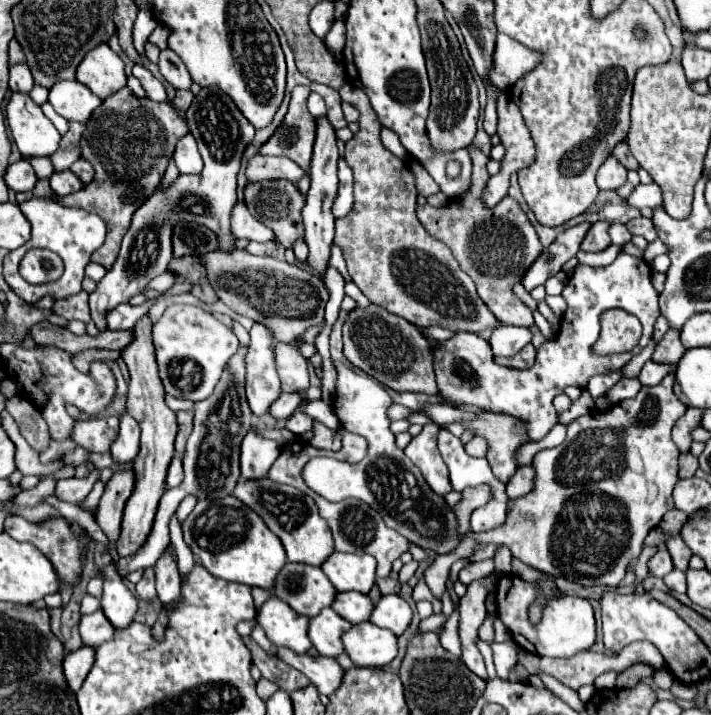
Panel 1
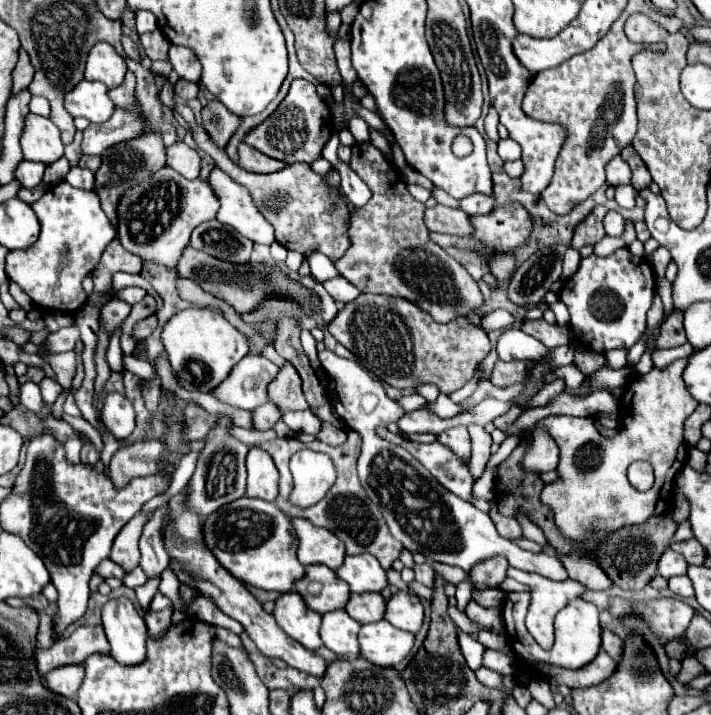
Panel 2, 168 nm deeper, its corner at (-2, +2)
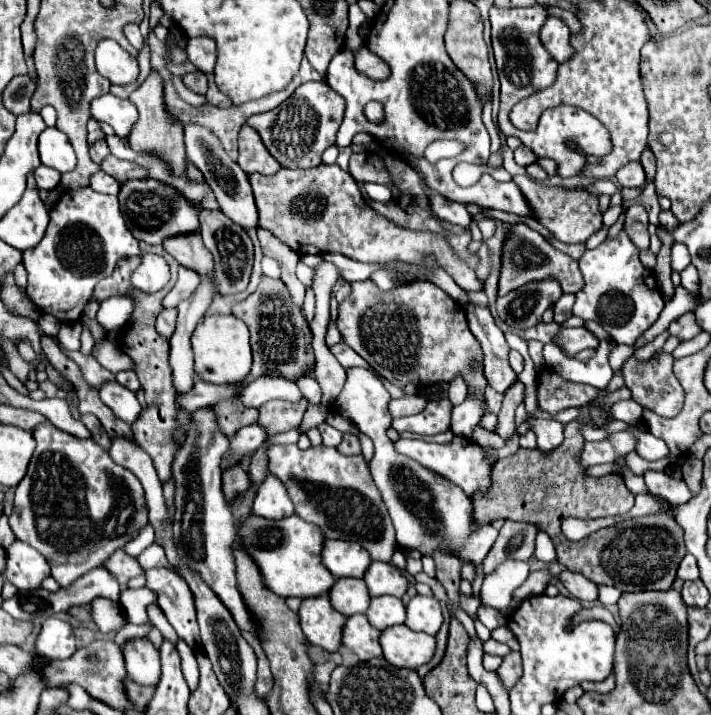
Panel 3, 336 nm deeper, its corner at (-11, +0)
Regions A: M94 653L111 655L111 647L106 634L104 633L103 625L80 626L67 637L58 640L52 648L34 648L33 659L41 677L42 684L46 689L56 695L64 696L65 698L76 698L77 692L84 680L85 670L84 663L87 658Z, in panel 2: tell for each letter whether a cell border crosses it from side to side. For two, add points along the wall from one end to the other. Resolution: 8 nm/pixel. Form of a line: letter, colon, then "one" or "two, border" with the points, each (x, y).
A: two, border (82, 665), (62, 665), (51, 669), (43, 677)

